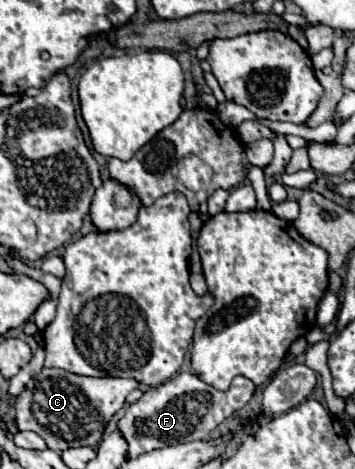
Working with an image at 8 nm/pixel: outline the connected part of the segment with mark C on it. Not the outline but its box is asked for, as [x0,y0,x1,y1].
[16,368,138,452]

